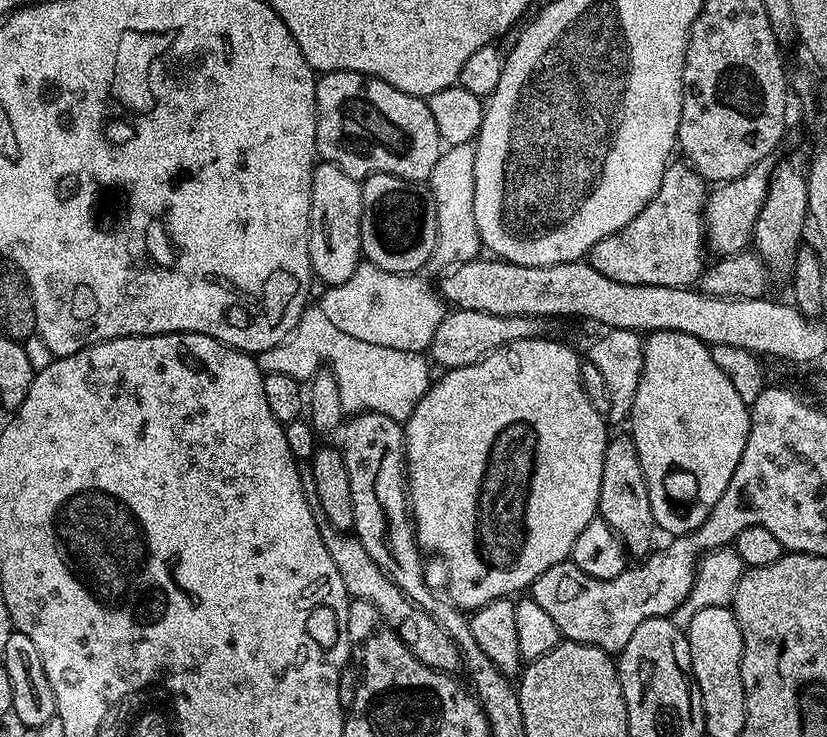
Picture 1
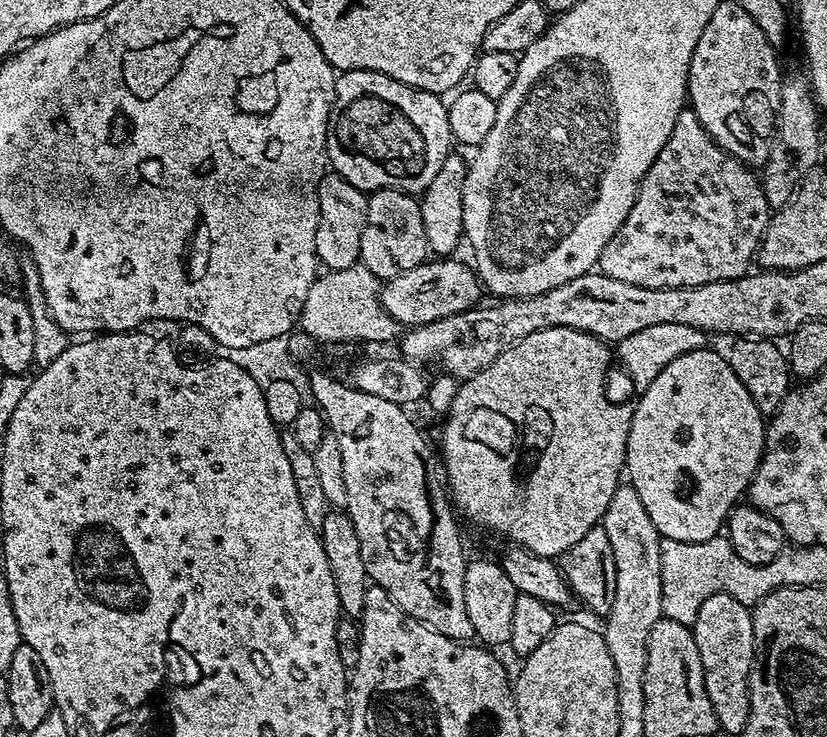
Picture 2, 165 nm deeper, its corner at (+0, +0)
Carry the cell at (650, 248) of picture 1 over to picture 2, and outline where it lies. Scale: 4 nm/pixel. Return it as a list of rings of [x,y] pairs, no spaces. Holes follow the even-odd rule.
[[[691,110],[680,112],[666,146],[662,146],[636,191],[636,201],[626,222],[622,222],[614,238],[606,242],[599,271],[618,278],[618,282],[647,288],[689,288],[745,275],[770,223],[770,205],[761,177],[752,172],[755,171],[749,165],[735,160],[714,143]]]

